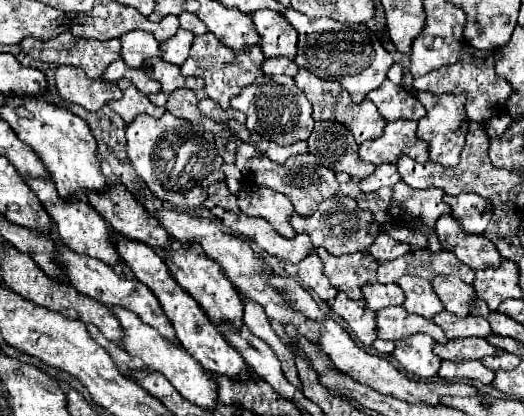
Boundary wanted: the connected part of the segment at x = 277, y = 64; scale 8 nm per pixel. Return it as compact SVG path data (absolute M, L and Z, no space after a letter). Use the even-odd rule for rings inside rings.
M267 58L263 62L263 72L265 74L287 74L287 76L295 76L297 74L297 64L293 60L287 58Z

